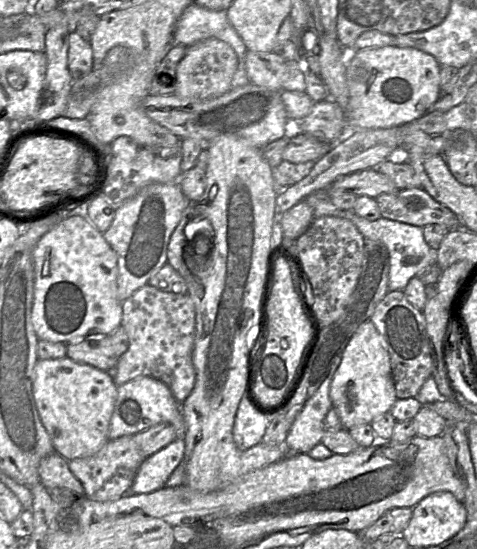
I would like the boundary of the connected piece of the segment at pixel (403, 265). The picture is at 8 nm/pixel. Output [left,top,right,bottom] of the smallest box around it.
[304,192,437,291]

